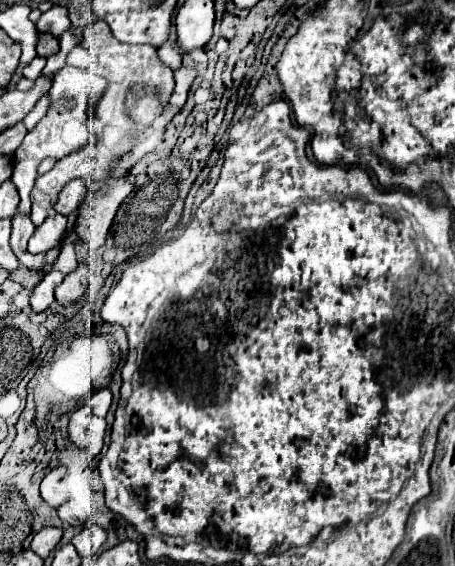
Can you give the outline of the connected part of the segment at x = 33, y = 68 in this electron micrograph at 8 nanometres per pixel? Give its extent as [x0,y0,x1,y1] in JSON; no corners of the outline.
[24,57,46,81]

